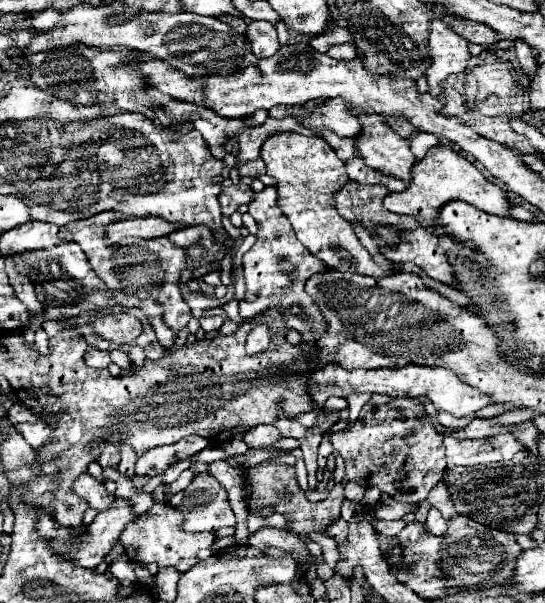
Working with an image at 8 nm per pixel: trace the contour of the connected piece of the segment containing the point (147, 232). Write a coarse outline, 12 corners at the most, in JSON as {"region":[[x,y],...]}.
{"region":[[129,217],[109,225],[109,245],[123,237],[151,239],[179,225],[159,217]]}

